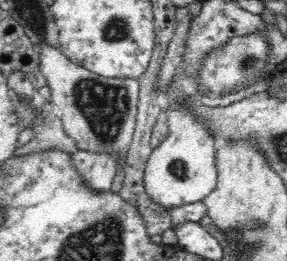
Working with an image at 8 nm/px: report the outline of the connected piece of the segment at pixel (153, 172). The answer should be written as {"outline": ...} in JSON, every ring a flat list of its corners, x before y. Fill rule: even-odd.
{"outline":[[171,103,170,108,166,108,165,114,169,135,153,149,142,176,148,197,168,212,185,204,203,201,217,185,217,141,208,133,202,121,175,108,174,104,176,103]]}

